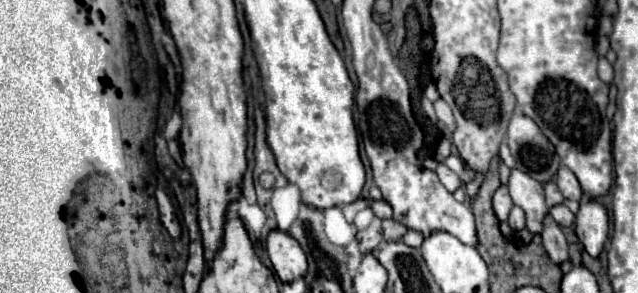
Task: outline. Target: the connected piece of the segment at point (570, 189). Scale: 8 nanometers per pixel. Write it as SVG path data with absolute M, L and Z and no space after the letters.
M560 167L558 173L556 173L556 185L560 187L562 195L566 199L574 199L574 201L582 201L584 197L584 191L576 179L576 175L568 169L568 167Z

